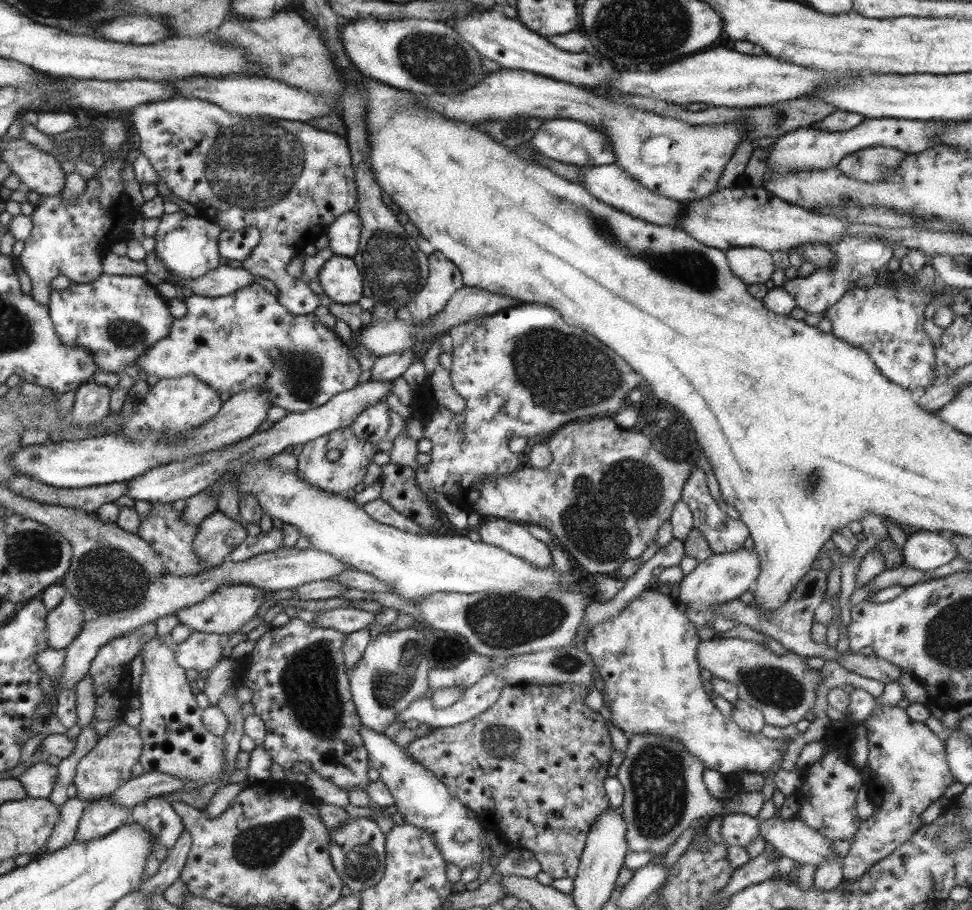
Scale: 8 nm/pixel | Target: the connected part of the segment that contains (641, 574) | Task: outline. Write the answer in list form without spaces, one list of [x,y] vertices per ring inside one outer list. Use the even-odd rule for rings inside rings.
[[[671,540],[669,544],[661,546],[661,550],[655,552],[653,558],[649,558],[637,572],[633,578],[625,580],[625,586],[605,604],[599,604],[597,600],[591,600],[587,606],[585,606],[585,616],[583,616],[583,624],[591,628],[595,628],[597,622],[605,622],[609,618],[615,618],[619,612],[623,612],[625,606],[629,606],[629,602],[639,596],[643,590],[651,588],[651,584],[655,582],[655,576],[651,574],[653,568],[657,566],[663,566],[663,568],[673,568],[681,562],[681,558],[685,558],[685,552],[683,552],[683,542],[681,540]]]

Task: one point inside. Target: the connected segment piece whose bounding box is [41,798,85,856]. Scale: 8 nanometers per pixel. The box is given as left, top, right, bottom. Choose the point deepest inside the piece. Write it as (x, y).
(63, 834)

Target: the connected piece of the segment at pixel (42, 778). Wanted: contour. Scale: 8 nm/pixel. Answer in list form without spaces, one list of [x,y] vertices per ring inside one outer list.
[[[37,762],[37,764],[29,766],[17,780],[21,782],[23,790],[27,792],[27,798],[47,800],[49,794],[53,792],[57,776],[59,776],[57,766],[49,766],[47,762]]]

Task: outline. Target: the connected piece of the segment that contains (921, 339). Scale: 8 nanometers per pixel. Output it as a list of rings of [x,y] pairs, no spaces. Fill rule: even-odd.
[[[925,264],[915,276],[905,276],[901,284],[879,284],[867,288],[847,288],[847,292],[829,306],[823,314],[831,320],[831,334],[839,340],[861,348],[879,368],[879,372],[889,378],[893,384],[919,396],[927,386],[931,386],[935,376],[935,354],[933,342],[923,330],[923,310],[931,304],[929,286],[937,284],[935,270]]]

